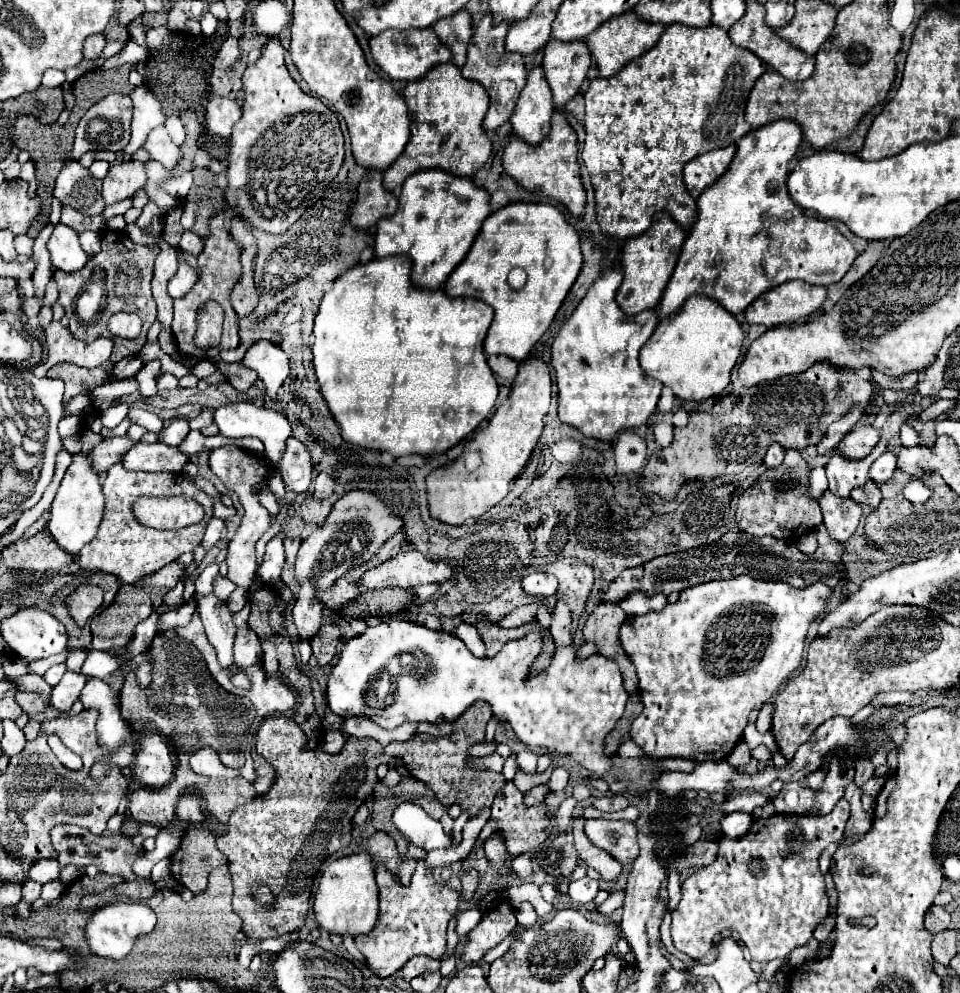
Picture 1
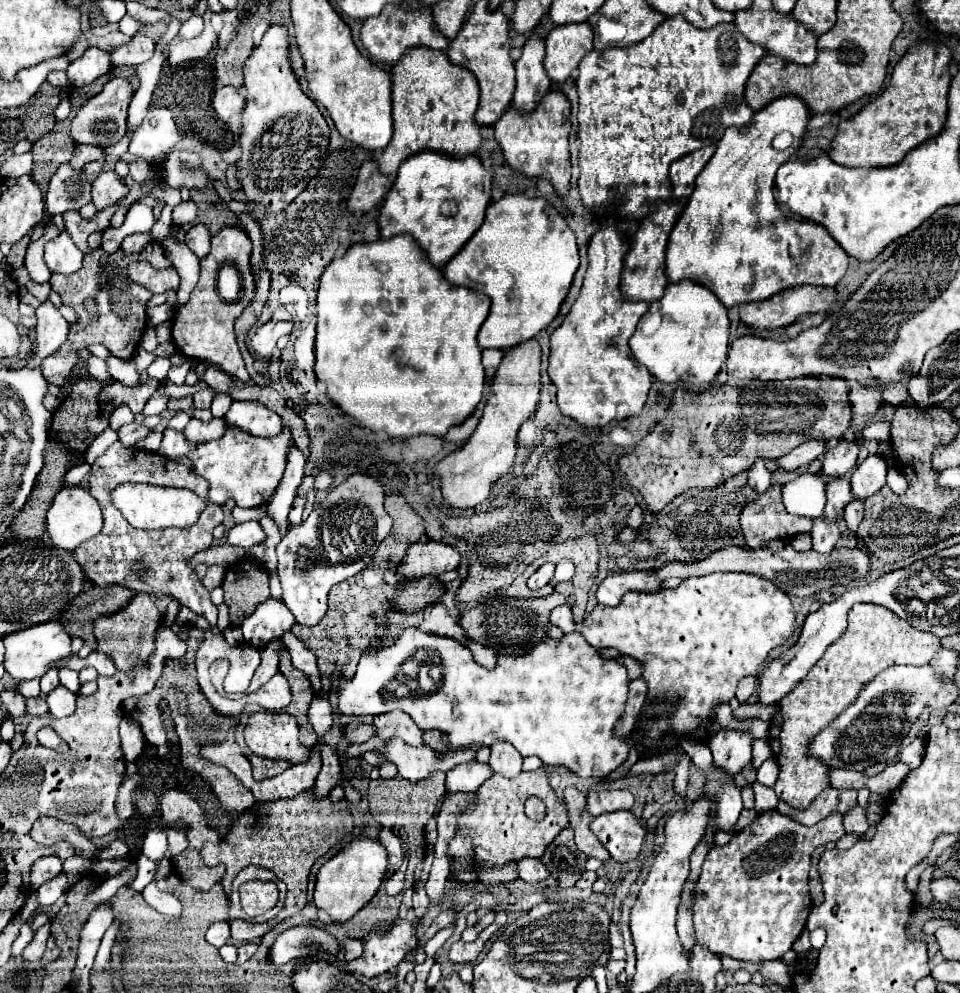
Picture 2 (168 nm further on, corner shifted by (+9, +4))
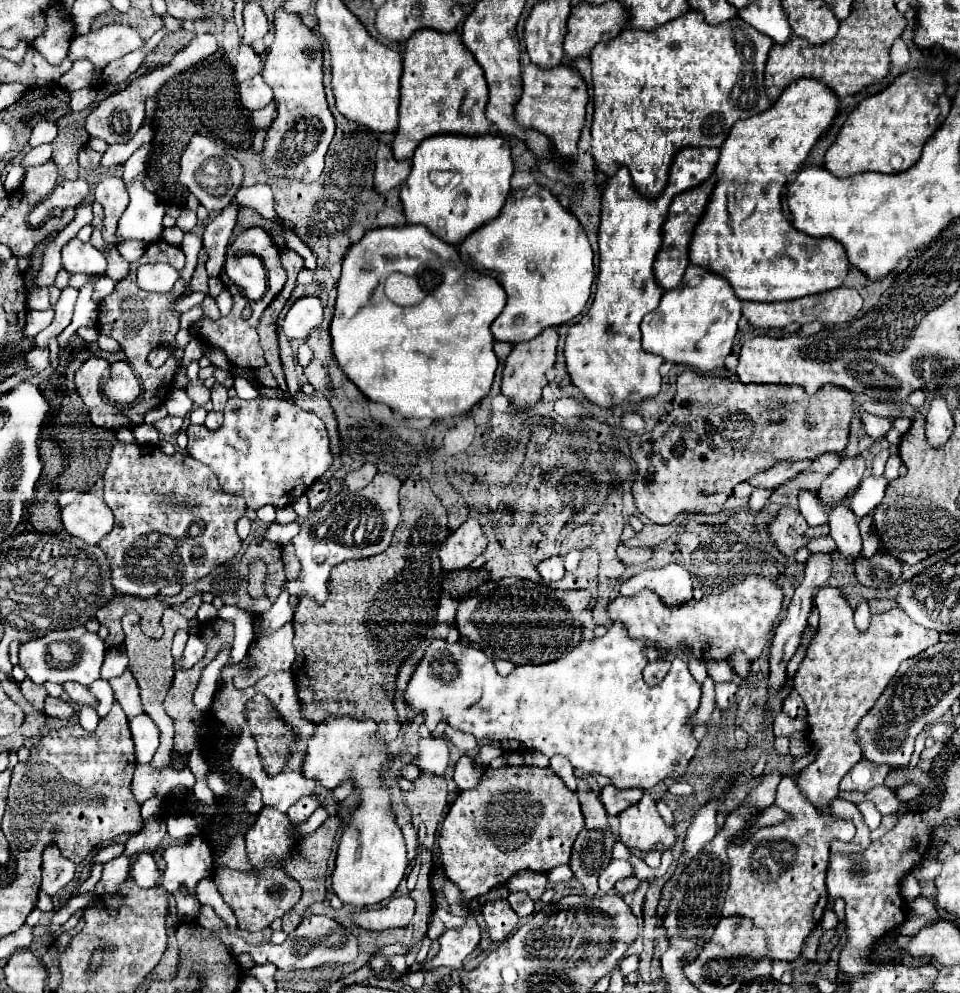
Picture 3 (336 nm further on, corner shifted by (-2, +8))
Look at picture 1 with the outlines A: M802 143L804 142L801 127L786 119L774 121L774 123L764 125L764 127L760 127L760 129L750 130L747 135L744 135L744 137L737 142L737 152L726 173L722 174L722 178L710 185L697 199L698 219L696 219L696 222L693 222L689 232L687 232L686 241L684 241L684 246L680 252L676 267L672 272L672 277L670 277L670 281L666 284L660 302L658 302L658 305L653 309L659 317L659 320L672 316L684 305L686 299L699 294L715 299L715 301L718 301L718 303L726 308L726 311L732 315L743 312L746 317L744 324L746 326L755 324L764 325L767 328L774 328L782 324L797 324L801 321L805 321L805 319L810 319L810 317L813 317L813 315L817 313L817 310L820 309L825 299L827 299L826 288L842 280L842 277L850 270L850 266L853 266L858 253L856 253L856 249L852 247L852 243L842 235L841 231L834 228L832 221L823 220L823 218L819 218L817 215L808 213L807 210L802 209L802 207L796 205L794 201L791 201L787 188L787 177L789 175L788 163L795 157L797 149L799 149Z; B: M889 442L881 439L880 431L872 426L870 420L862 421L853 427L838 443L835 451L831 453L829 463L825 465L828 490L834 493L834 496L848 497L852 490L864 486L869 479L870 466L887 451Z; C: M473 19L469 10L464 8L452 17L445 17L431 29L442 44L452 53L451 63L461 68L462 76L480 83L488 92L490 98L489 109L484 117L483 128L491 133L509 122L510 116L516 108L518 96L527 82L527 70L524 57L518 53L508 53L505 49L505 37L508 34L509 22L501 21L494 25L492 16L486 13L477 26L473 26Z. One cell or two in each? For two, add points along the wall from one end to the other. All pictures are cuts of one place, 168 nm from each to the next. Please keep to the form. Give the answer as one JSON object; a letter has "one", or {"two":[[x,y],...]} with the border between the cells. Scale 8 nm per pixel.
{"A":{"two":[[826,287],[821,284],[811,284],[805,280],[785,280],[764,291],[742,311]]},"B":{"two":[[880,438],[871,451],[860,459],[848,459],[837,450],[837,447]]},"C":{"two":[[474,27],[467,44],[466,58],[461,68]]}}

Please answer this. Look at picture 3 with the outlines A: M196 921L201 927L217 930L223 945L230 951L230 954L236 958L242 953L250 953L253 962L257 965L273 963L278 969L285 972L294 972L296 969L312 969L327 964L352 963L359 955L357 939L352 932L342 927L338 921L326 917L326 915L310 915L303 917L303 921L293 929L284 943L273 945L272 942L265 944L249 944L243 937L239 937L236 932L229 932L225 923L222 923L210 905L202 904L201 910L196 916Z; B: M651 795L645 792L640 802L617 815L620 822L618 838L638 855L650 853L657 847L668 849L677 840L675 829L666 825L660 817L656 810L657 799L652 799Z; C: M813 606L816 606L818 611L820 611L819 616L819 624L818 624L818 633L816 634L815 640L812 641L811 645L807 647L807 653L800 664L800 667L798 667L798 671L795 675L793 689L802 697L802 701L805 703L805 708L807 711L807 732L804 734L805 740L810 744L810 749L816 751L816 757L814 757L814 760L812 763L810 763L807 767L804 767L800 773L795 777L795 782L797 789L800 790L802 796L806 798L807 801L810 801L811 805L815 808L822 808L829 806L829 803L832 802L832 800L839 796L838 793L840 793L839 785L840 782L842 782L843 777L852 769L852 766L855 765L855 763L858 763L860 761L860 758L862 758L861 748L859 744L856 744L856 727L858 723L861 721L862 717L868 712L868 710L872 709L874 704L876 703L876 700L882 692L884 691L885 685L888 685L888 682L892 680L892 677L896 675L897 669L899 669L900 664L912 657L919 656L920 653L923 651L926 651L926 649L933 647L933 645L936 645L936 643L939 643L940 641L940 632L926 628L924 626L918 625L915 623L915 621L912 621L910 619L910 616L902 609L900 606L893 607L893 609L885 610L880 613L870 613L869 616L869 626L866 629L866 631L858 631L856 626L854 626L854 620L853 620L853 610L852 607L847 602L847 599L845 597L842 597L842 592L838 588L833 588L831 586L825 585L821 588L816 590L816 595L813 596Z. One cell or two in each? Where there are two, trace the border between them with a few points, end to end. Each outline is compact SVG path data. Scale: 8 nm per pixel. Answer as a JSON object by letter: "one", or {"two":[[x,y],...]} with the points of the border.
{"A":"one","B":"one","C":"one"}

